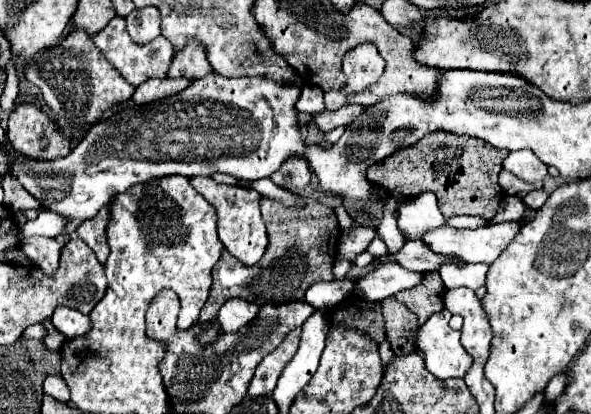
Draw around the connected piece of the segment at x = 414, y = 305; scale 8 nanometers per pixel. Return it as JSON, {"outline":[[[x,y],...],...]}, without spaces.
{"outline":[[[423,273],[423,283],[407,291],[399,291],[393,297],[399,299],[399,303],[407,305],[417,315],[419,325],[423,325],[433,313],[443,311],[443,293],[443,279],[437,273]]]}

